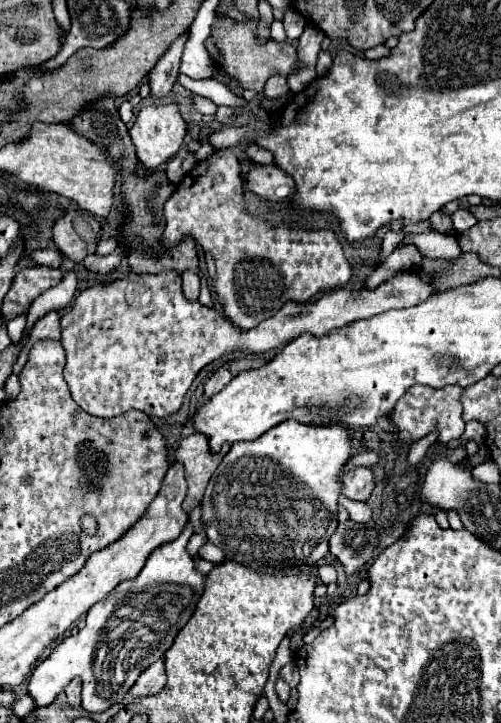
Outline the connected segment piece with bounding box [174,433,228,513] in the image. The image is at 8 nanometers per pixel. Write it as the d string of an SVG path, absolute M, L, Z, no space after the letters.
M190 435L186 437L178 451L174 453L174 461L176 463L182 463L184 465L184 471L186 471L186 481L188 481L188 493L186 493L186 499L182 503L182 509L186 513L192 511L194 505L198 505L202 501L202 495L204 495L204 489L212 477L212 473L216 471L216 467L220 465L222 457L226 455L228 451L228 445L222 447L220 453L216 455L210 455L208 451L208 439L204 435Z

